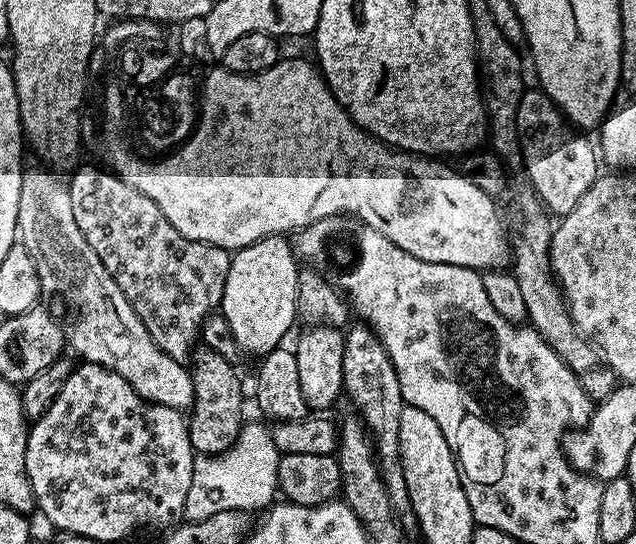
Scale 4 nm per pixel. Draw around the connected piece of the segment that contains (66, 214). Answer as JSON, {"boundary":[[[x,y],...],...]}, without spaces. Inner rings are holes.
{"boundary":[[[43,170],[47,172],[31,172],[24,171],[23,181],[21,182],[21,198],[17,206],[17,240],[18,243],[25,246],[25,250],[29,250],[29,258],[33,258],[33,266],[37,270],[37,278],[39,279],[40,289],[44,293],[56,292],[59,296],[64,296],[73,307],[76,308],[75,321],[71,324],[71,332],[69,328],[69,348],[89,364],[100,364],[102,368],[113,370],[117,374],[121,374],[121,378],[125,378],[129,382],[129,386],[133,386],[133,390],[137,390],[137,394],[142,400],[148,400],[151,404],[160,404],[161,406],[169,406],[180,410],[187,410],[192,407],[194,402],[194,382],[192,373],[180,361],[169,358],[169,354],[162,352],[153,342],[153,338],[149,334],[149,330],[145,330],[145,326],[141,322],[141,318],[133,310],[133,306],[125,298],[125,294],[121,294],[121,286],[117,286],[115,279],[109,274],[109,270],[105,270],[105,266],[101,262],[101,258],[97,258],[97,254],[93,254],[93,246],[89,246],[89,242],[85,242],[85,234],[81,234],[81,230],[77,230],[77,222],[73,222],[73,206],[69,203],[69,190],[62,175],[56,174],[51,170]]]}

